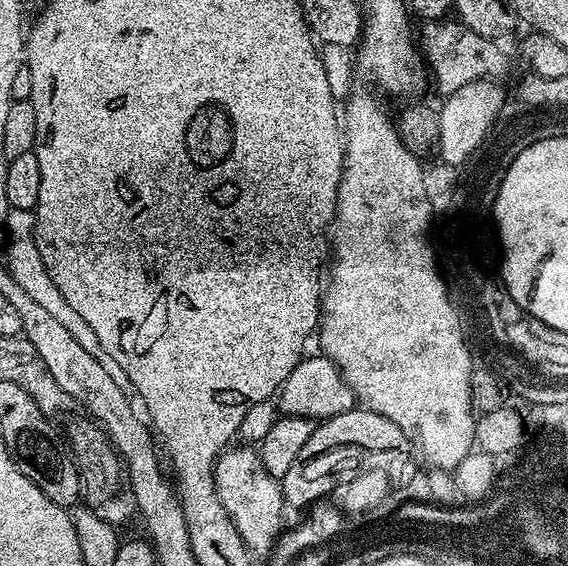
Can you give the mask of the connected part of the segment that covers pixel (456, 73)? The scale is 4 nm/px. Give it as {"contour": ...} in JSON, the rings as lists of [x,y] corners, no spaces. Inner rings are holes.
{"contour":[[[450,17],[437,22],[426,21],[421,26],[420,55],[428,71],[430,66],[434,74],[434,83],[438,86],[440,96],[450,96],[469,82],[493,80],[505,73],[506,55],[498,48],[501,46],[495,40],[480,37],[480,33],[472,33],[472,29]]]}

